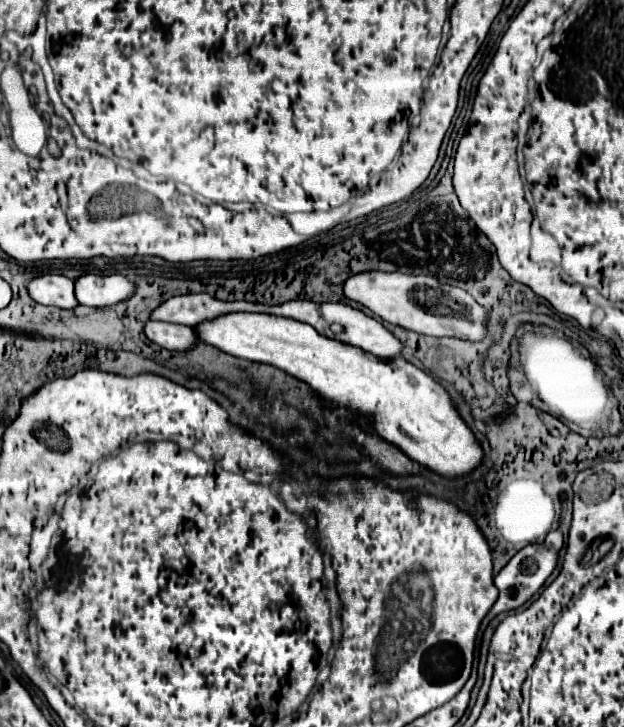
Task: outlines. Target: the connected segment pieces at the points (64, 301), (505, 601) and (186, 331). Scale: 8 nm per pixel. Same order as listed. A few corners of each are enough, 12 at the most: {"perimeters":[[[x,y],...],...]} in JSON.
{"perimeters":[[[60,274],[30,280],[28,294],[46,306],[74,308],[74,280]],[[562,534],[524,546],[494,578],[484,626],[520,608],[552,574]],[[146,322],[144,334],[168,350],[188,350],[198,338],[190,326]]]}

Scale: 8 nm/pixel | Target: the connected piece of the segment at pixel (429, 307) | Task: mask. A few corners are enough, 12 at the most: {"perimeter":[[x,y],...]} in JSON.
{"perimeter":[[366,270],[344,296],[384,322],[480,340],[486,314],[432,276]]}

